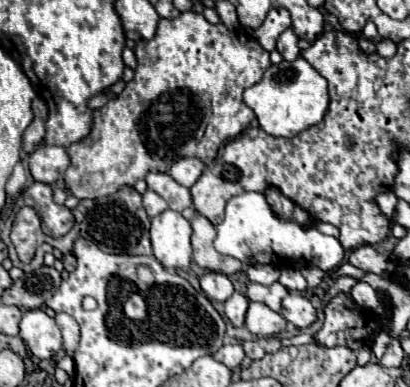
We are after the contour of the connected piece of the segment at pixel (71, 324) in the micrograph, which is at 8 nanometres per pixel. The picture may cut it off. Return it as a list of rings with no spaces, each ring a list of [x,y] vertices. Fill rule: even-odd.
[[[57,313],[55,321],[57,321],[57,325],[59,325],[61,333],[63,333],[63,349],[65,349],[65,353],[73,355],[77,345],[79,345],[79,325],[77,325],[77,321],[67,313]]]

